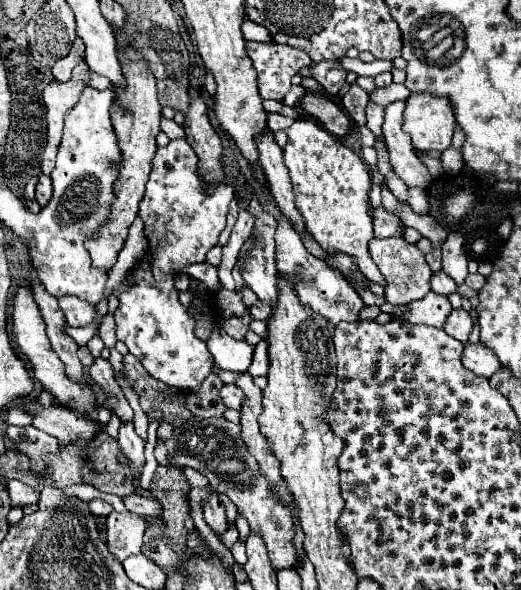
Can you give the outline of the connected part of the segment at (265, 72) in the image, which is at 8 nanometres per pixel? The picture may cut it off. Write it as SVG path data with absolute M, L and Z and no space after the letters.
M247 43L247 53L257 71L257 83L259 83L261 97L275 99L275 101L283 101L285 93L291 89L291 77L299 73L299 69L315 63L307 53L299 49L291 49L287 45L277 45L277 43Z

